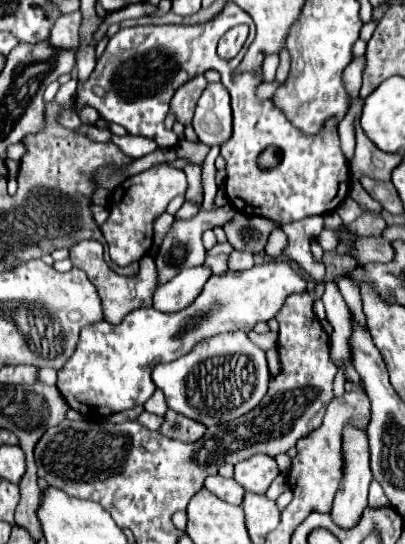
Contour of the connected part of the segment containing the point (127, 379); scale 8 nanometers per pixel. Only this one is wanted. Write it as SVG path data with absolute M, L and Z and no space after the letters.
M287 262L255 264L243 272L213 274L195 302L183 312L165 314L155 308L143 308L131 312L119 326L105 320L95 322L83 328L75 354L57 372L57 388L69 408L83 416L111 416L145 404L157 388L151 380L151 370L157 364L185 356L207 336L231 330L249 332L257 322L269 322L277 316L285 298L303 292L305 286L305 276Z

